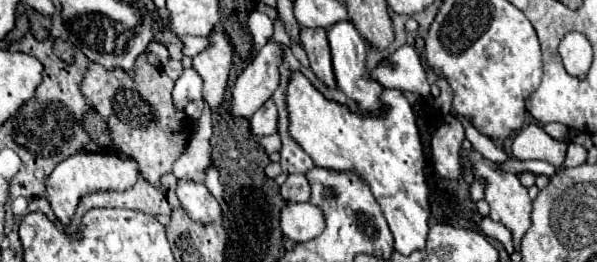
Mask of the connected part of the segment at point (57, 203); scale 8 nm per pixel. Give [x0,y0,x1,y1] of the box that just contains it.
[47,151,141,227]

